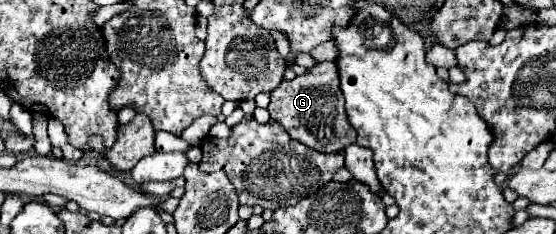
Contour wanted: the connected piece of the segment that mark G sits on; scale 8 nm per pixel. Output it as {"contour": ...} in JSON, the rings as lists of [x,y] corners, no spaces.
{"contour":[[[318,63],[314,67],[308,69],[308,73],[294,77],[292,81],[282,81],[272,93],[270,93],[270,117],[274,121],[278,121],[292,139],[304,143],[306,147],[314,149],[314,151],[322,151],[322,153],[342,153],[346,145],[356,141],[356,131],[354,127],[348,123],[346,119],[346,111],[344,111],[344,97],[342,91],[338,87],[338,69],[334,63]]]}

